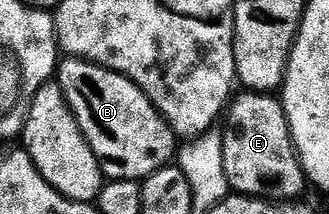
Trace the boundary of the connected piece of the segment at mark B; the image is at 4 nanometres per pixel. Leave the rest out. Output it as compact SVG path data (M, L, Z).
M65 57L60 60L55 72L55 81L63 89L65 100L77 119L79 129L91 145L101 161L101 174L110 180L135 179L144 181L154 175L161 167L170 166L172 157L179 147L178 136L173 134L169 124L165 122L157 107L145 94L134 85L129 78L117 71L108 71L98 63L90 63L87 59Z

